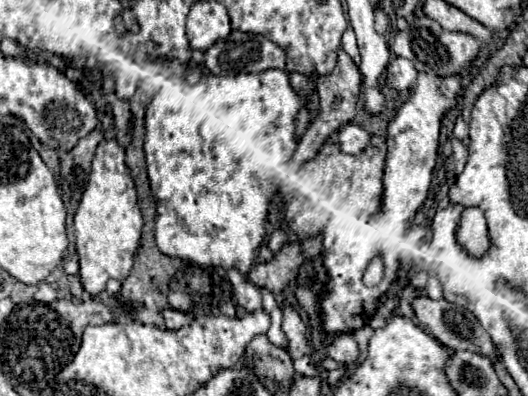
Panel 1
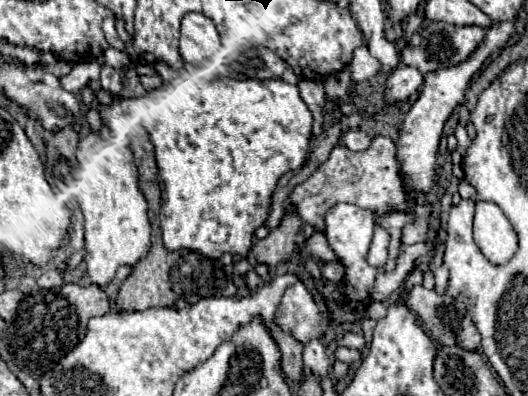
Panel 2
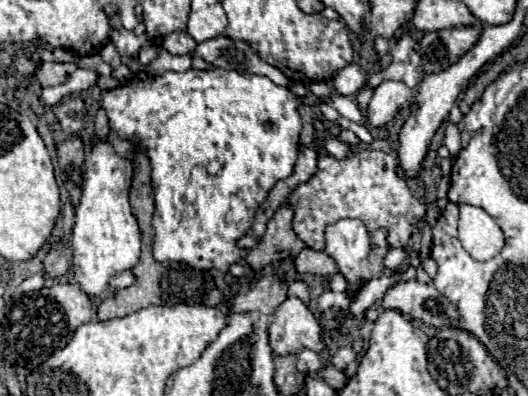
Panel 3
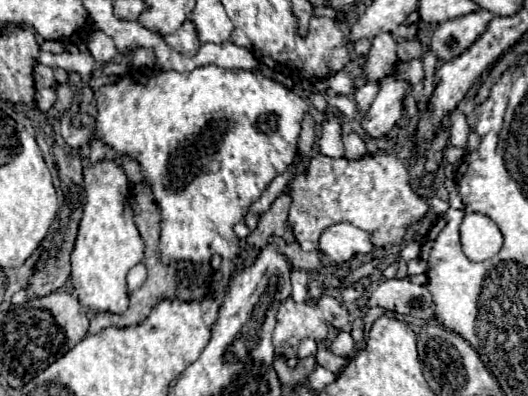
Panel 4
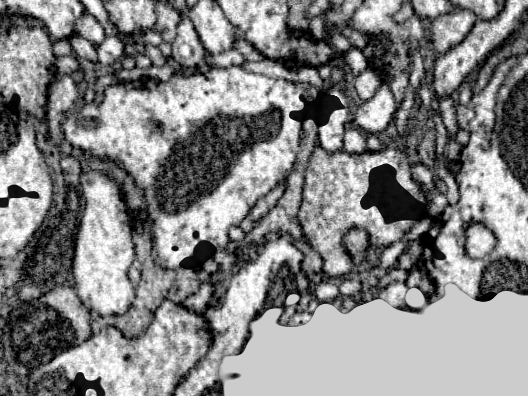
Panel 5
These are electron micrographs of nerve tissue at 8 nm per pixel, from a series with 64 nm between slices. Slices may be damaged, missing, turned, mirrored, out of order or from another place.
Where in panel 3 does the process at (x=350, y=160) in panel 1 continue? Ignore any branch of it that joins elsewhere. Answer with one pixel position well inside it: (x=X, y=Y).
(x=368, y=186)

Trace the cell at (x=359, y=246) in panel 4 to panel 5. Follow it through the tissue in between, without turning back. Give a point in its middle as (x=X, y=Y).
(x=356, y=242)

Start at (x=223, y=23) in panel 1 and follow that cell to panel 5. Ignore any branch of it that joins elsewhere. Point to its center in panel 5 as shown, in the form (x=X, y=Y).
(x=215, y=30)

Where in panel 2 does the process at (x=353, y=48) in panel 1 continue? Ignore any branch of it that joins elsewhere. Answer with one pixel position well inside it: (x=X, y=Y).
(x=362, y=66)

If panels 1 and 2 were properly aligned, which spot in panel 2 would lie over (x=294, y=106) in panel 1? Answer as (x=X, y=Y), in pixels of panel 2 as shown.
(x=307, y=115)

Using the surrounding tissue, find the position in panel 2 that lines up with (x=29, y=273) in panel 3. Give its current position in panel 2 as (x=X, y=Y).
(x=41, y=270)

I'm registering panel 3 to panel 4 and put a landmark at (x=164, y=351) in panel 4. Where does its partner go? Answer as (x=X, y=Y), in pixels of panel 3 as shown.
(x=165, y=345)

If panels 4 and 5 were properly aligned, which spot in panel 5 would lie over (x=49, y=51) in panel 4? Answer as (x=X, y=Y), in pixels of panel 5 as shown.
(x=57, y=54)

